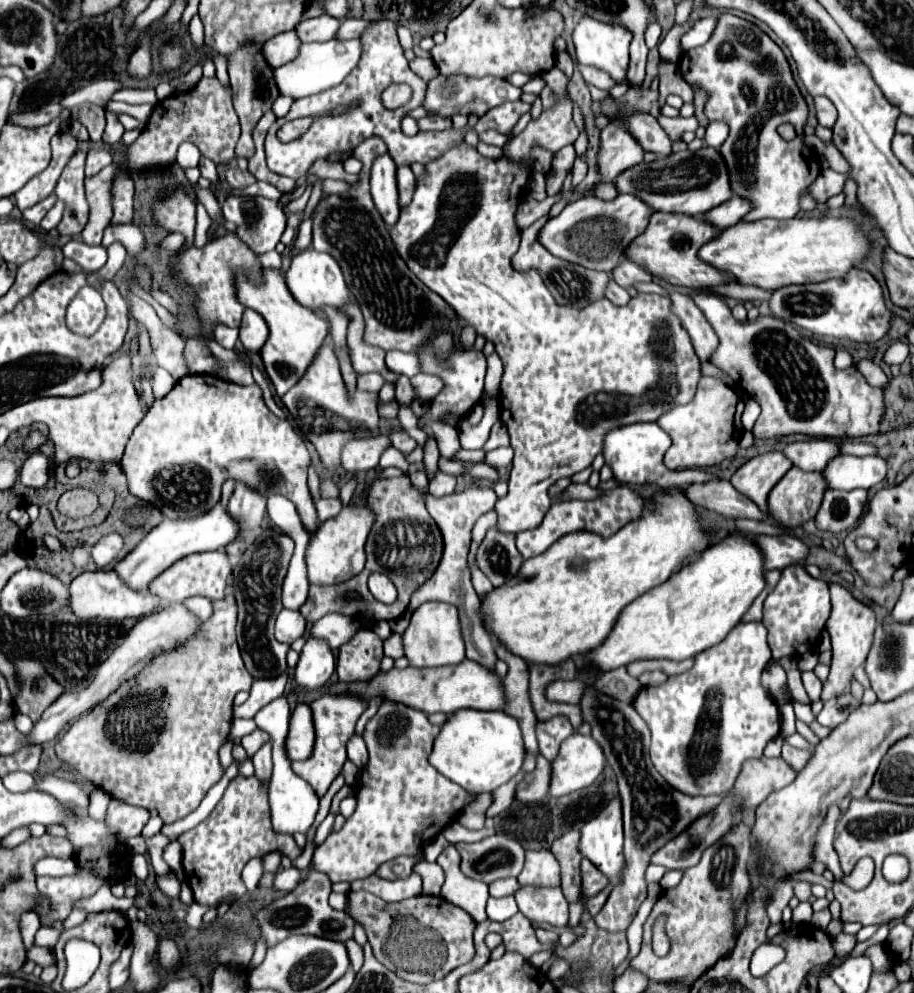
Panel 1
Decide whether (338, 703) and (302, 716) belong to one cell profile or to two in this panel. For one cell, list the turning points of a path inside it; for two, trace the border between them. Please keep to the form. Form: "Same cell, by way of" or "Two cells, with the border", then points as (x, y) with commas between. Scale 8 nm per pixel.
Two cells, with the border (292, 762), (308, 760), (308, 758), (312, 756), (313, 753), (315, 753), (316, 731), (314, 717), (312, 716), (312, 709), (309, 707), (309, 704)

